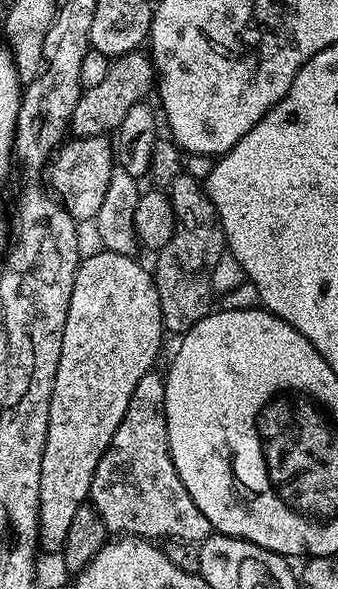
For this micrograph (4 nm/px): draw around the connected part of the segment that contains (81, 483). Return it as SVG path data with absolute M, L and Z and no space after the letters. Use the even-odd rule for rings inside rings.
M103 248L97 249L97 254L92 254L81 261L76 270L74 288L70 296L70 312L66 312L66 332L62 332L62 356L58 360L58 376L54 376L54 392L50 396L50 424L46 432L46 452L42 452L42 480L40 481L40 540L39 545L48 550L59 551L66 540L66 532L74 521L74 512L78 512L80 506L89 501L92 492L92 481L94 472L98 468L98 460L106 452L106 448L114 440L114 432L122 424L122 420L128 411L128 405L132 403L134 388L153 369L156 357L160 354L160 341L166 338L164 321L160 315L160 301L156 291L156 279L151 273L148 274L135 262L135 257L127 254L115 254Z

